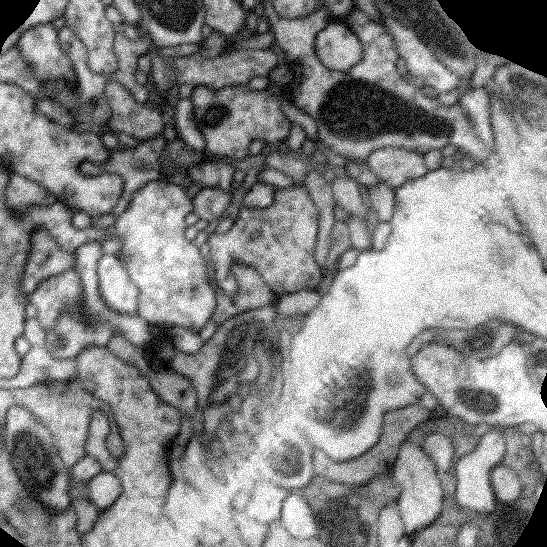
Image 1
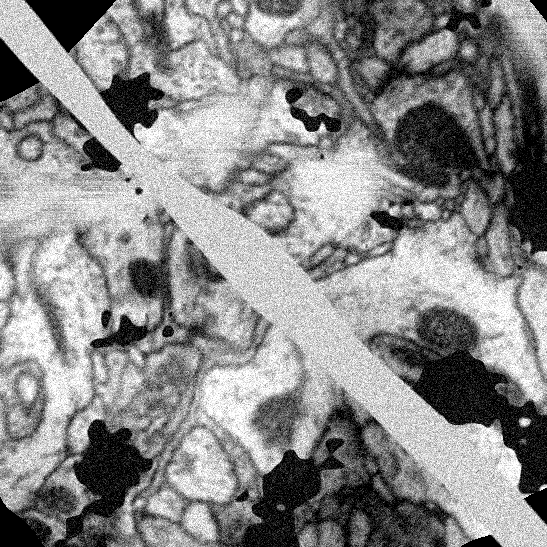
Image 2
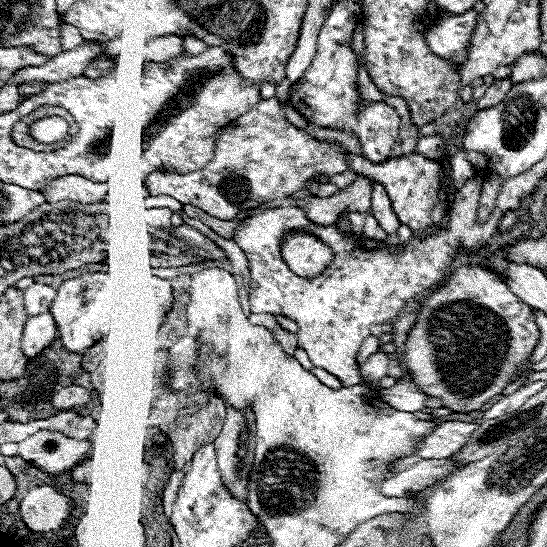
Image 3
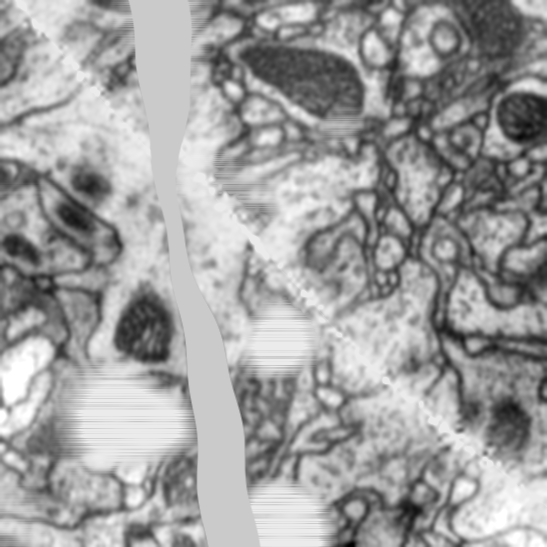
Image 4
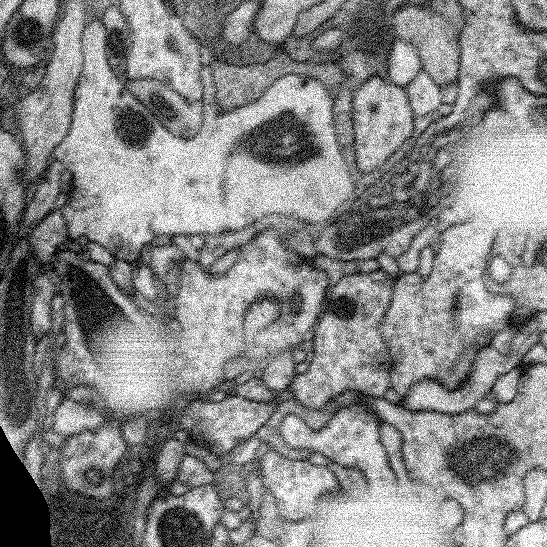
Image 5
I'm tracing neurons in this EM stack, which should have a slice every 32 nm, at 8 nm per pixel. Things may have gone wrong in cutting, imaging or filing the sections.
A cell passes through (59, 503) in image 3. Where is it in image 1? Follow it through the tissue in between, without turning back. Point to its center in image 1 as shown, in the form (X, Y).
(466, 536)

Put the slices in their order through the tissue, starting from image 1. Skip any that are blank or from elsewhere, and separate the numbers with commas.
1, 4, 5, 2, 3

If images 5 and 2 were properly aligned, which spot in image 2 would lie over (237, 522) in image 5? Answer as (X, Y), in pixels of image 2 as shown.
(229, 21)

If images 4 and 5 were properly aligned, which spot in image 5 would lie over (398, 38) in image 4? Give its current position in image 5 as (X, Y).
(84, 426)

